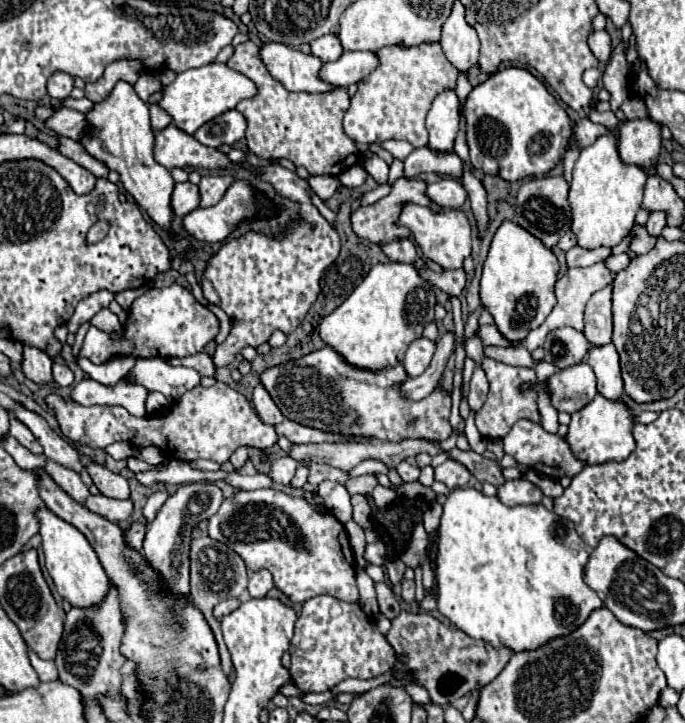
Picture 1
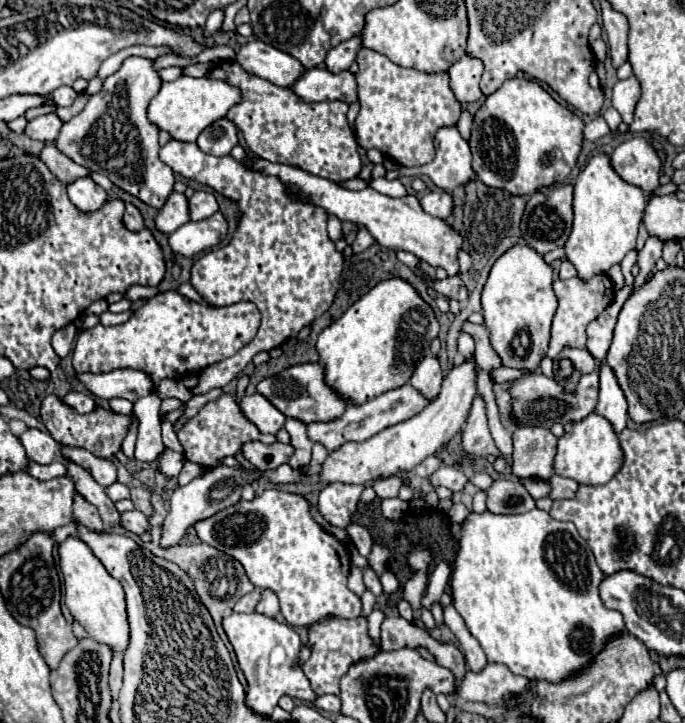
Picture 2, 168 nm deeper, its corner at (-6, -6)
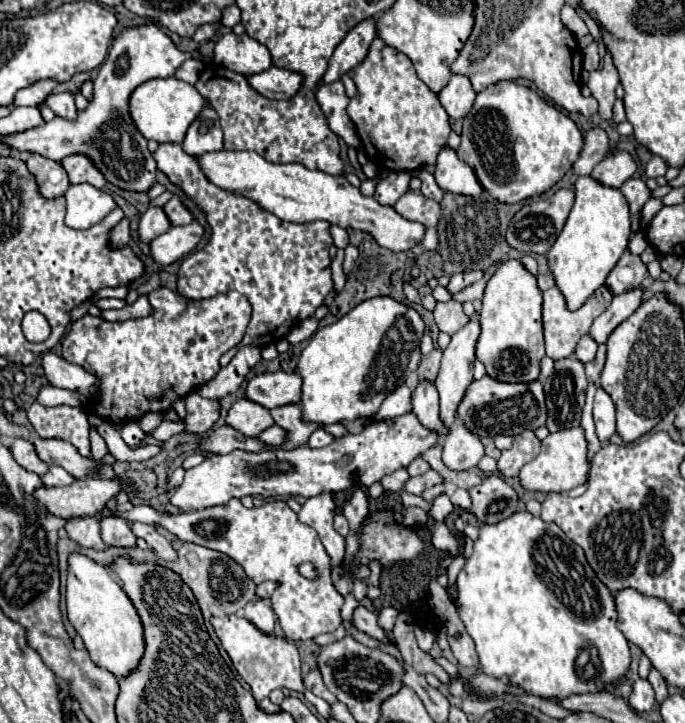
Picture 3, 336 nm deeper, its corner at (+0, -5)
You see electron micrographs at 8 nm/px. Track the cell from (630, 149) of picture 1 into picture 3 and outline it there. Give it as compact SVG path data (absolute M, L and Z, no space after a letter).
M612 153L604 161L600 161L590 177L606 187L618 189L626 179L630 179L636 173L636 161L630 153Z

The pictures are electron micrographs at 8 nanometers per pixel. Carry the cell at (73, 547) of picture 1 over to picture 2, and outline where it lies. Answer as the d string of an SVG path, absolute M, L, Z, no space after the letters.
M68 536L58 546L60 556L60 572L64 576L64 600L90 638L110 644L114 652L126 650L128 644L128 616L126 616L126 602L124 602L124 590L118 580L114 580L102 562L92 554L92 550L76 536Z

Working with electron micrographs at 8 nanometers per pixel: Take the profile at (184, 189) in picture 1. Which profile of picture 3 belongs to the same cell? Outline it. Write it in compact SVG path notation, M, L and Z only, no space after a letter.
M150 207L146 213L142 213L142 217L138 221L138 237L144 243L150 243L152 239L166 233L168 229L170 229L168 217L164 215L164 211L160 207Z

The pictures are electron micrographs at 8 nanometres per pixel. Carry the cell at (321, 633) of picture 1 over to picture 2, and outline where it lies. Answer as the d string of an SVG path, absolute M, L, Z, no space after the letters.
M324 616L318 622L314 622L308 628L308 646L310 646L310 658L302 664L302 670L306 678L310 680L312 690L322 694L338 694L340 692L340 680L346 676L348 668L376 656L380 652L380 646L368 636L368 620L364 616L346 620L338 616Z

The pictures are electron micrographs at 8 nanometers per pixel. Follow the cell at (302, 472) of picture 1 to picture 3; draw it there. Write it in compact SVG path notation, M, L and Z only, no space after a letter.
M316 429L316 431L310 435L308 445L310 445L310 447L326 447L326 445L330 445L332 441L334 441L334 437L332 437L328 431Z

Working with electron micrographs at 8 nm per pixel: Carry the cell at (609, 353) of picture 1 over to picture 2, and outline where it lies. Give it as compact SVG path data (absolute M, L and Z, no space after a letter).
M602 362L600 364L600 400L596 412L612 422L616 432L622 432L628 422L628 404L626 396L616 380L614 370Z

